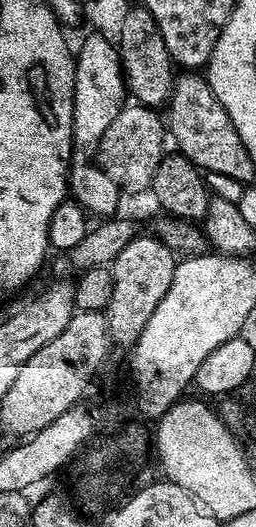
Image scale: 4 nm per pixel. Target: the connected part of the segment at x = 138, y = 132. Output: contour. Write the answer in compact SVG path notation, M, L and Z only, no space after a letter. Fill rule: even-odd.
M141 104L130 105L123 105L116 120L112 120L112 125L108 127L108 132L104 132L96 162L105 174L112 176L117 186L134 190L135 187L149 187L156 168L163 160L162 141L167 141L168 134L163 119L158 119L157 109Z

